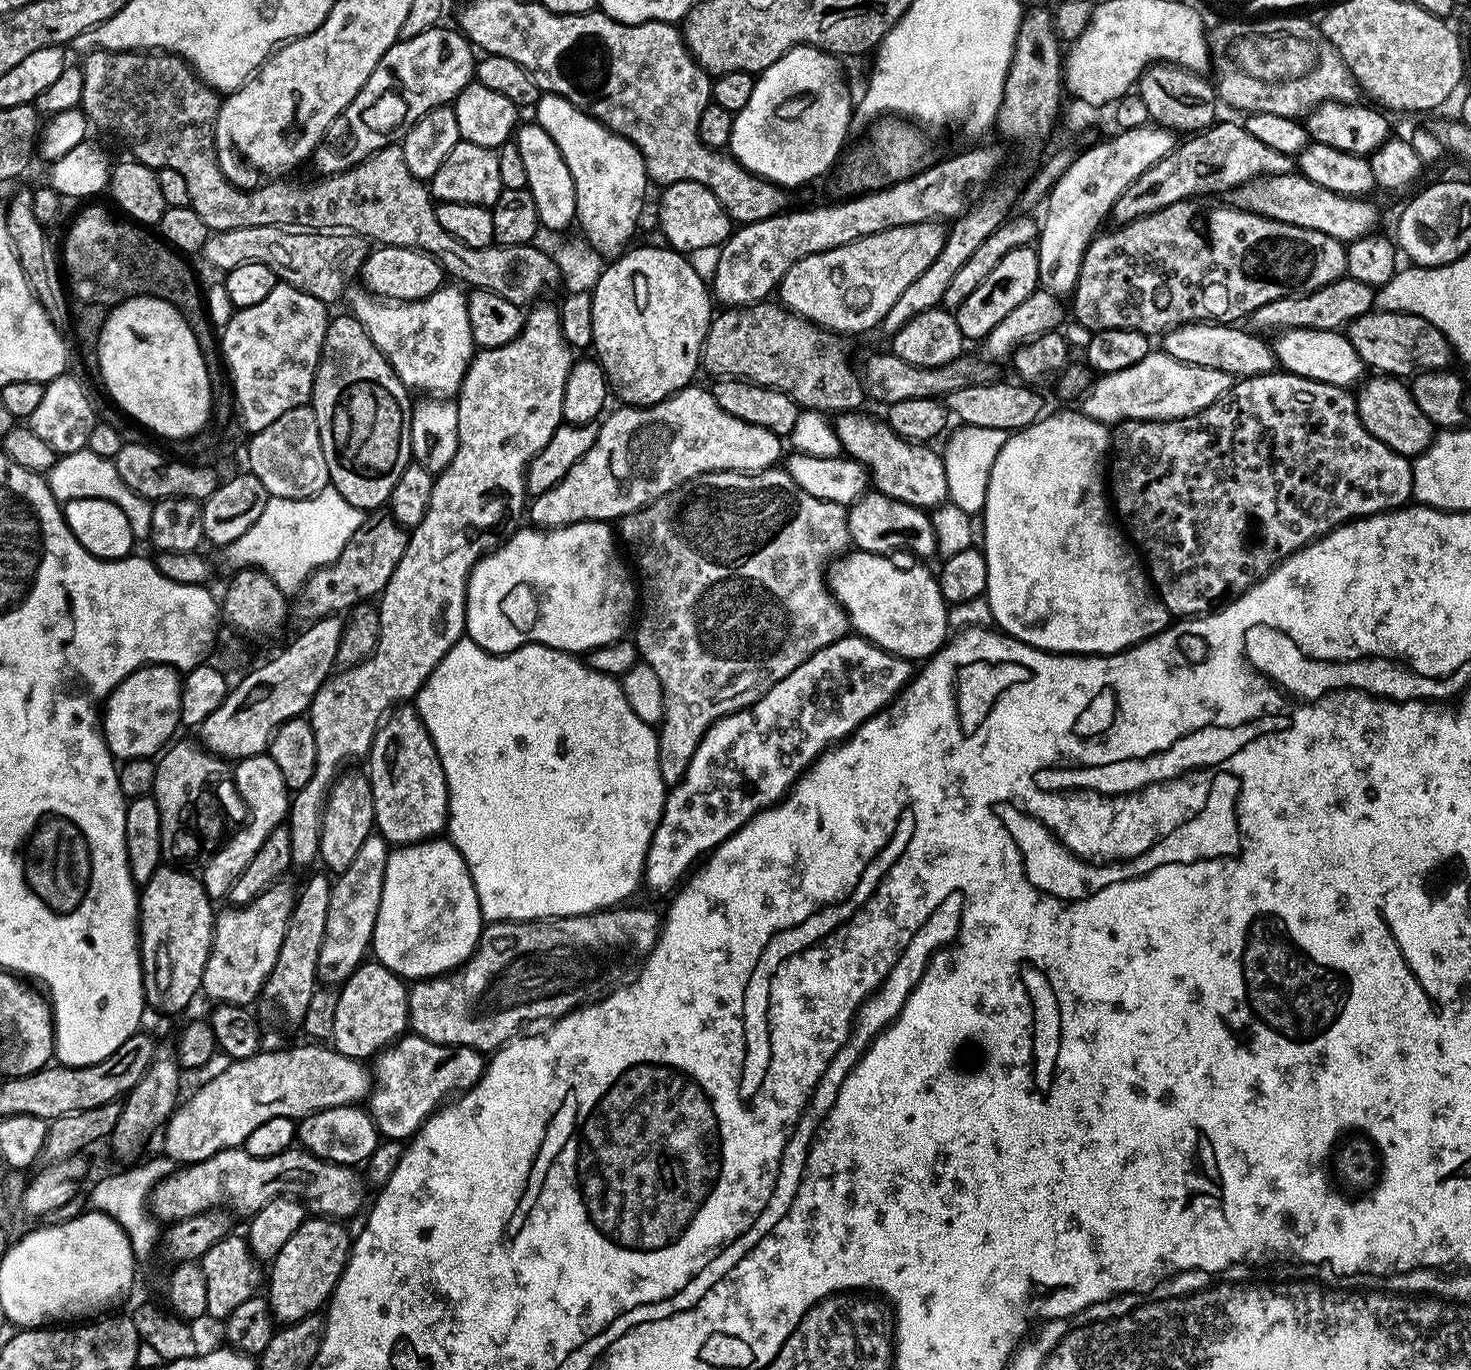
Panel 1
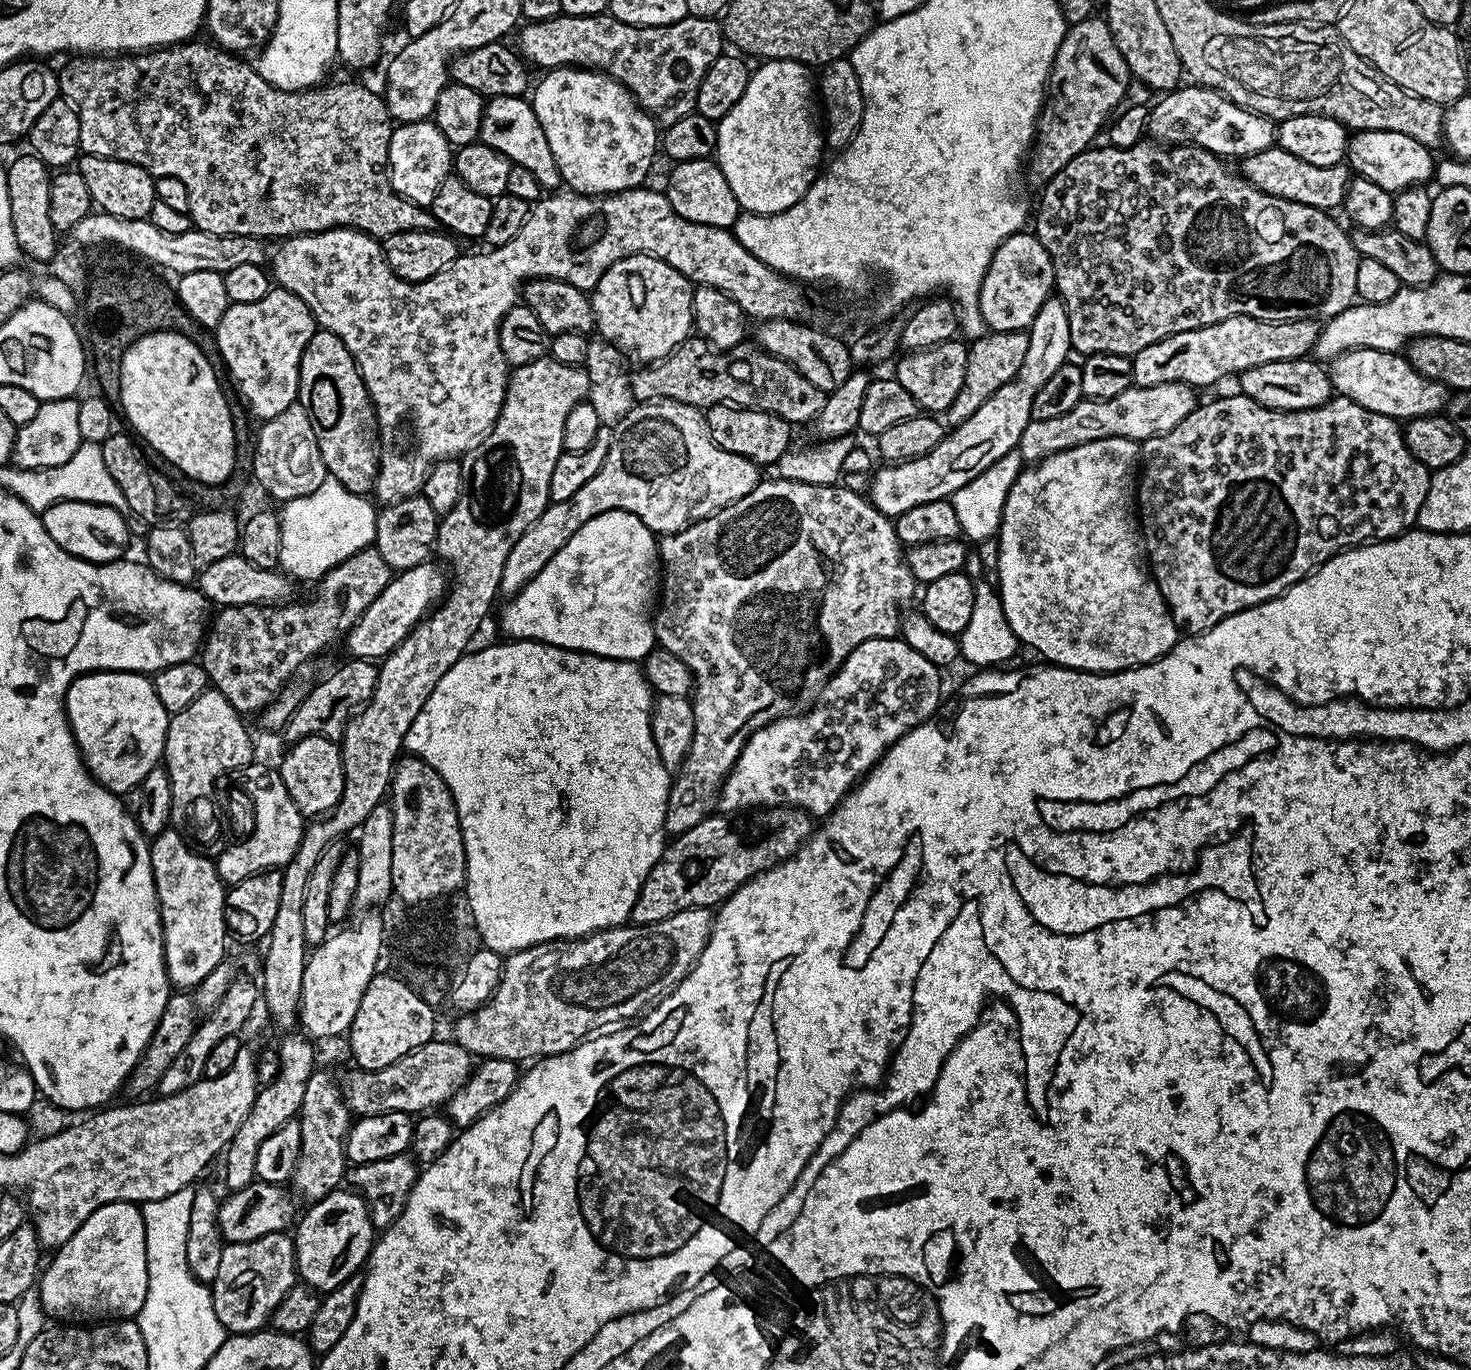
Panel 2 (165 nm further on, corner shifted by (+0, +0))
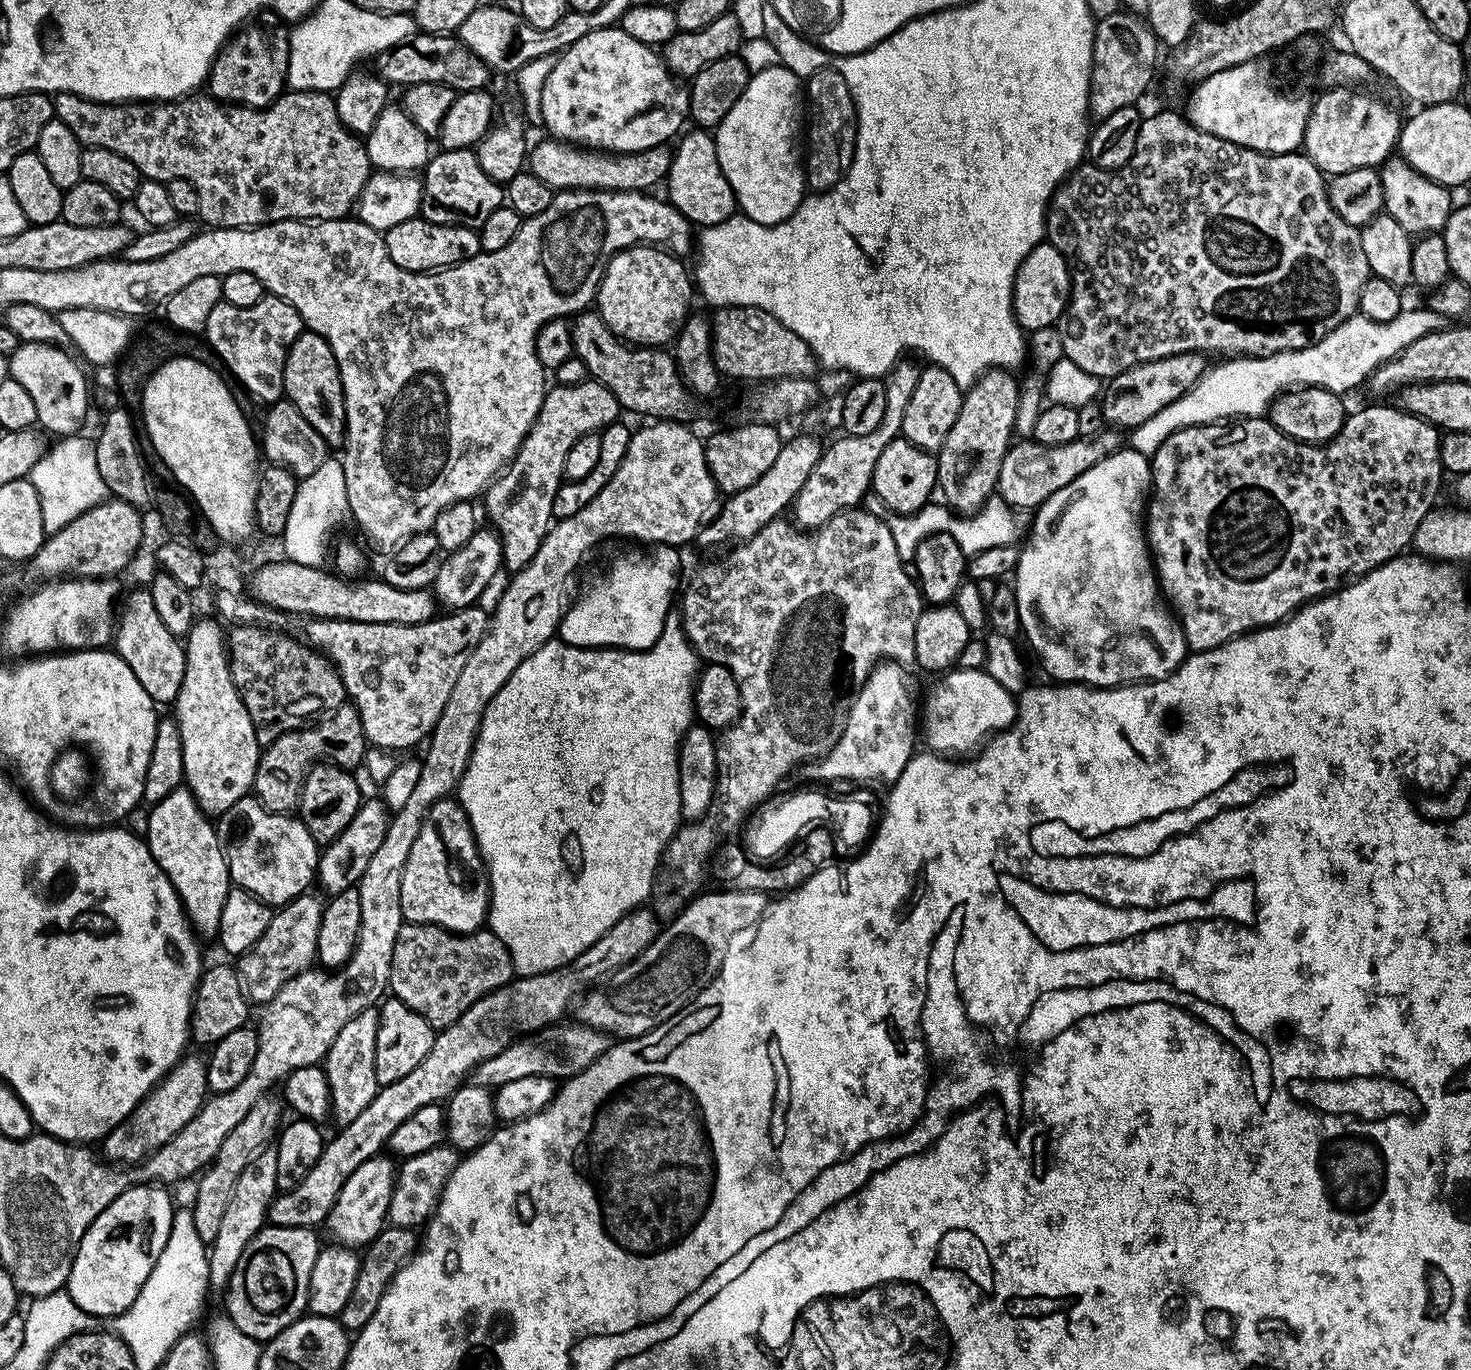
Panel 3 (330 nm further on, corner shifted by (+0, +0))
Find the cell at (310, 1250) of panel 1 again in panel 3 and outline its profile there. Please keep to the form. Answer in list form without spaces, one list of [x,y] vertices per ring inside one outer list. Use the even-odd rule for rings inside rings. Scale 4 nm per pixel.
[[[387,1155],[375,1156],[362,1162],[342,1186],[326,1221],[326,1229],[337,1245],[353,1250],[363,1249],[386,1226],[390,1194],[394,1190],[396,1174],[394,1164]]]

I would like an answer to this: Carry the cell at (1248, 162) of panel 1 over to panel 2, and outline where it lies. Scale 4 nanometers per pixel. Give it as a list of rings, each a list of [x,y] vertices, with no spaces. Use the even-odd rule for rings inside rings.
[[[1279,146],[1245,156],[1239,164],[1241,168],[1239,171],[1252,187],[1271,196],[1286,198],[1290,202],[1302,202],[1306,206],[1325,210],[1339,209],[1343,205],[1350,179],[1347,163],[1341,162],[1335,166],[1314,166],[1311,162],[1302,162],[1302,158],[1294,158],[1294,154],[1282,150]]]

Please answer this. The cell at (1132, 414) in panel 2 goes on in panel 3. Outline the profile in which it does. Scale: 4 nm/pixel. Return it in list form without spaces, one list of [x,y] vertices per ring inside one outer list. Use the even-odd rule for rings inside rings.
[[[1105,430],[1091,438],[1081,438],[1074,442],[1066,442],[1062,446],[1046,446],[1034,439],[1021,439],[1009,447],[1006,458],[1002,458],[1002,466],[998,470],[996,492],[1011,505],[1013,509],[1040,507],[1050,494],[1062,490],[1062,486],[1070,486],[1078,474],[1086,474],[1090,466],[1102,462],[1112,452],[1119,452],[1122,447],[1121,433],[1116,430]]]

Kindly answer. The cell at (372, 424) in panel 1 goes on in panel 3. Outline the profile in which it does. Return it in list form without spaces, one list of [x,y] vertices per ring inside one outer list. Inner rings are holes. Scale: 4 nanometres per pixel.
[[[307,330],[300,333],[294,346],[290,346],[284,367],[284,396],[296,407],[298,414],[322,434],[329,449],[336,450],[343,445],[346,426],[346,406],[342,378],[334,350],[318,334]]]

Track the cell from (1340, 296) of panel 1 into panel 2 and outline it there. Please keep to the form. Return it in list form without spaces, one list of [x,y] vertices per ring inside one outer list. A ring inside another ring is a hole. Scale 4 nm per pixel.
[[[1231,316],[1222,322],[1194,330],[1170,334],[1132,357],[1132,383],[1135,387],[1159,384],[1191,384],[1201,390],[1215,380],[1235,377],[1266,362],[1303,360],[1315,349],[1321,325],[1316,320],[1259,320],[1249,316]]]

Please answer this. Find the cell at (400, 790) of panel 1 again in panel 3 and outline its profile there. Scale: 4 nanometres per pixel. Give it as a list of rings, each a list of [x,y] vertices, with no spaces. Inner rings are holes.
[[[455,799],[439,800],[430,806],[402,870],[400,905],[405,921],[410,923],[433,924],[461,934],[479,932],[485,927],[488,919],[488,869],[480,857],[468,816]]]

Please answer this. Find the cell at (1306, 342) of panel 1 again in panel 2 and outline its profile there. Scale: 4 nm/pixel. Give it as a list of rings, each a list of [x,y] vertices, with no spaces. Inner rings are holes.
[[[1350,348],[1327,365],[1326,371],[1337,393],[1362,406],[1367,412],[1377,412],[1393,418],[1434,416],[1445,407],[1450,395],[1444,385],[1418,374],[1407,355],[1399,351],[1383,352],[1373,348]]]

